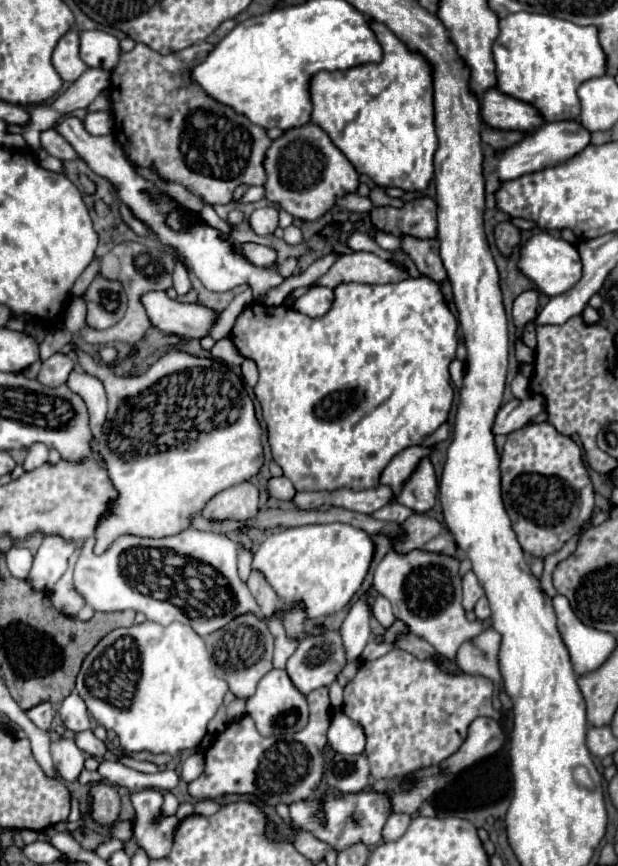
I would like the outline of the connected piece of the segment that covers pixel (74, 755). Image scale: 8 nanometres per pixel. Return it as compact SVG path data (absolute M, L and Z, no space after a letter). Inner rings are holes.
M58 738L50 746L54 766L66 782L74 782L84 768L84 752L72 738Z

